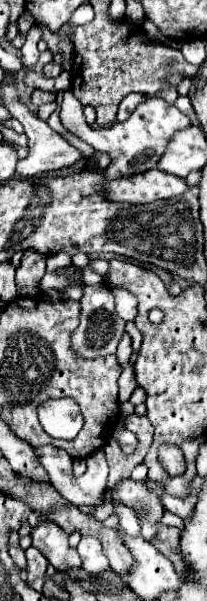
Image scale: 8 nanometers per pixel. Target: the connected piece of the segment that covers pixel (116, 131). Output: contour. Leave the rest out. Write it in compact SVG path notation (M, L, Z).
M70 89L64 92L60 109L61 123L69 132L92 146L94 150L108 152L112 162L106 168L106 174L110 178L134 176L134 174L156 168L156 162L162 156L162 152L164 152L166 144L170 142L170 138L178 130L184 130L184 128L190 126L190 120L174 104L168 104L162 98L148 98L146 102L140 102L138 108L132 112L132 116L126 122L114 122L108 128L92 129L85 122L83 105L76 99Z

